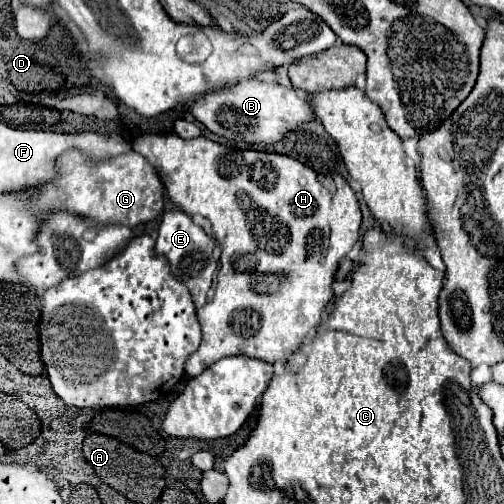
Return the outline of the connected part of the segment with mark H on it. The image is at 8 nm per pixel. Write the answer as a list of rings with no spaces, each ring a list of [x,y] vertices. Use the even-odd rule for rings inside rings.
[[[176,133],[142,135],[132,143],[158,171],[170,201],[188,215],[204,215],[212,223],[222,249],[214,299],[198,311],[202,343],[186,359],[186,375],[196,377],[220,357],[248,355],[268,363],[286,361],[318,327],[320,315],[334,299],[332,283],[342,257],[358,241],[362,211],[352,187],[340,177],[332,193],[318,175],[292,157],[264,151],[234,151],[206,137],[182,139]]]

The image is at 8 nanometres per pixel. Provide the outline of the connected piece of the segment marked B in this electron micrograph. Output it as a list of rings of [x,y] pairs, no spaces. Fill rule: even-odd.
[[[242,81],[236,87],[206,93],[196,103],[190,103],[188,109],[192,115],[212,133],[224,135],[234,141],[246,143],[278,143],[286,137],[286,129],[298,129],[314,121],[314,107],[306,97],[294,89],[284,89],[278,83],[264,81]]]

